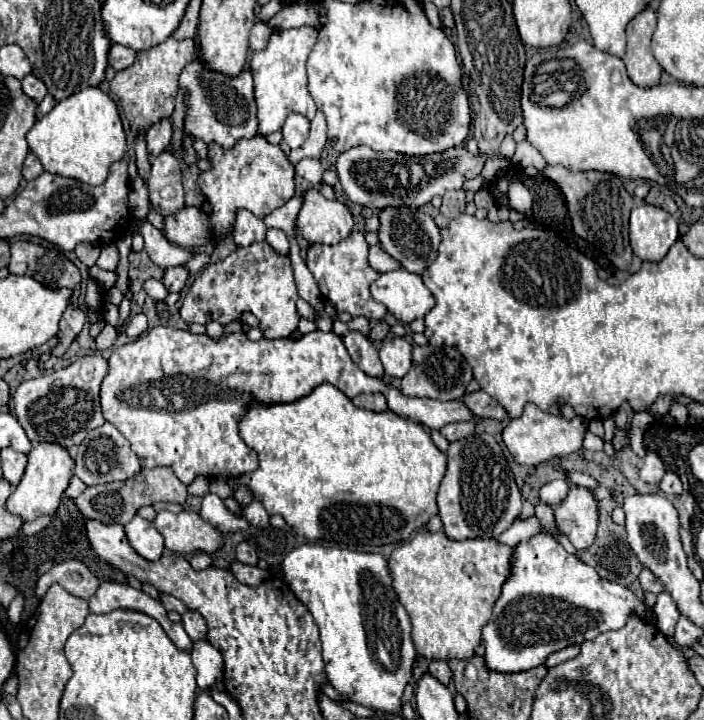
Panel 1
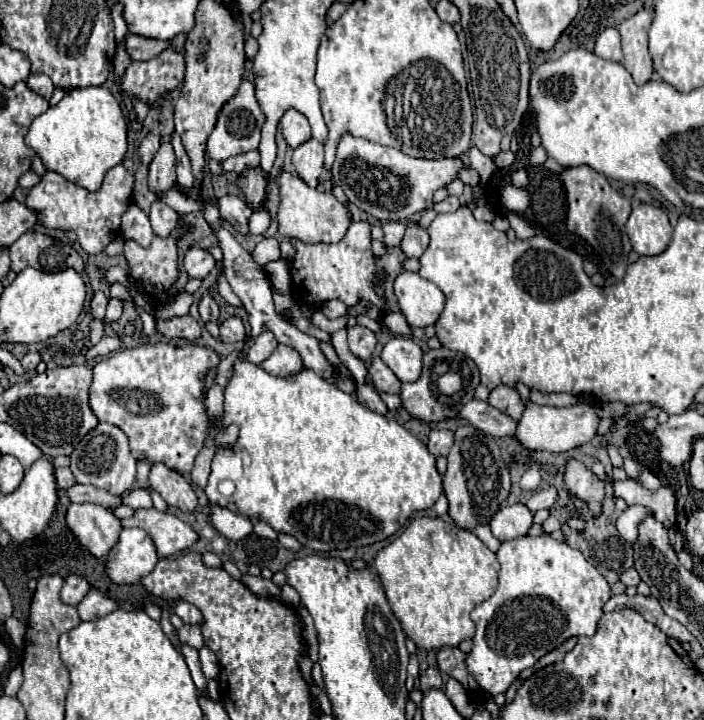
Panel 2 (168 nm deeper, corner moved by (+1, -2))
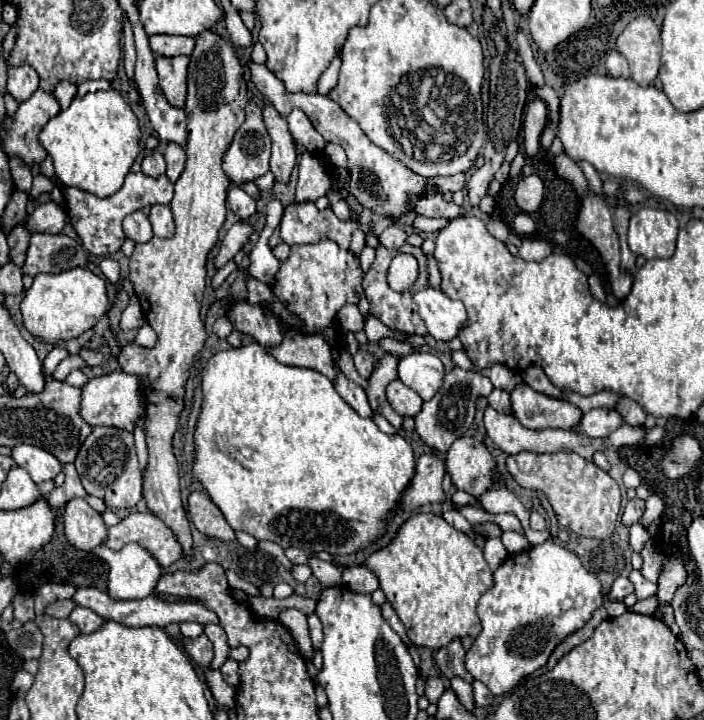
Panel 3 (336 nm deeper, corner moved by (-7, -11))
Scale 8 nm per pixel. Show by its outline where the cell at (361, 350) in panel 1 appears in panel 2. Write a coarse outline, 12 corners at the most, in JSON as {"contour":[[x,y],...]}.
{"contour":[[380,357],[370,363],[370,377],[376,389],[400,393],[398,377]]}

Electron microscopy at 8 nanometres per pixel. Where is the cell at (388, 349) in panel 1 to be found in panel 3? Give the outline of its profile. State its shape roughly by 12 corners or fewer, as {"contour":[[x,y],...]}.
{"contour":[[430,352],[400,360],[398,376],[422,400],[442,388],[446,368]]}

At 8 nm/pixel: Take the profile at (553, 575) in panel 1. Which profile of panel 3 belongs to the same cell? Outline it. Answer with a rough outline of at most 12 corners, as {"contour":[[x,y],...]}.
{"contour":[[512,554],[466,670],[506,694],[604,604],[578,556]]}

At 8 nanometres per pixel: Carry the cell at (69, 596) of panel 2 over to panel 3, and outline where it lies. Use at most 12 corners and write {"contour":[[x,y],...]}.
{"contour":[[56,600],[44,608],[50,618],[66,618],[76,604]]}

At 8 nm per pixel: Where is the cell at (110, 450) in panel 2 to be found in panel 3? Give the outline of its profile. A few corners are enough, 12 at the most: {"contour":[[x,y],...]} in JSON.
{"contour":[[92,428],[74,464],[110,510],[142,498],[132,432]]}

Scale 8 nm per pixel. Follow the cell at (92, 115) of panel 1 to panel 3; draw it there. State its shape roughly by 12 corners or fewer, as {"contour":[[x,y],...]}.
{"contour":[[116,90],[74,98],[40,132],[64,186],[106,198],[140,146]]}

